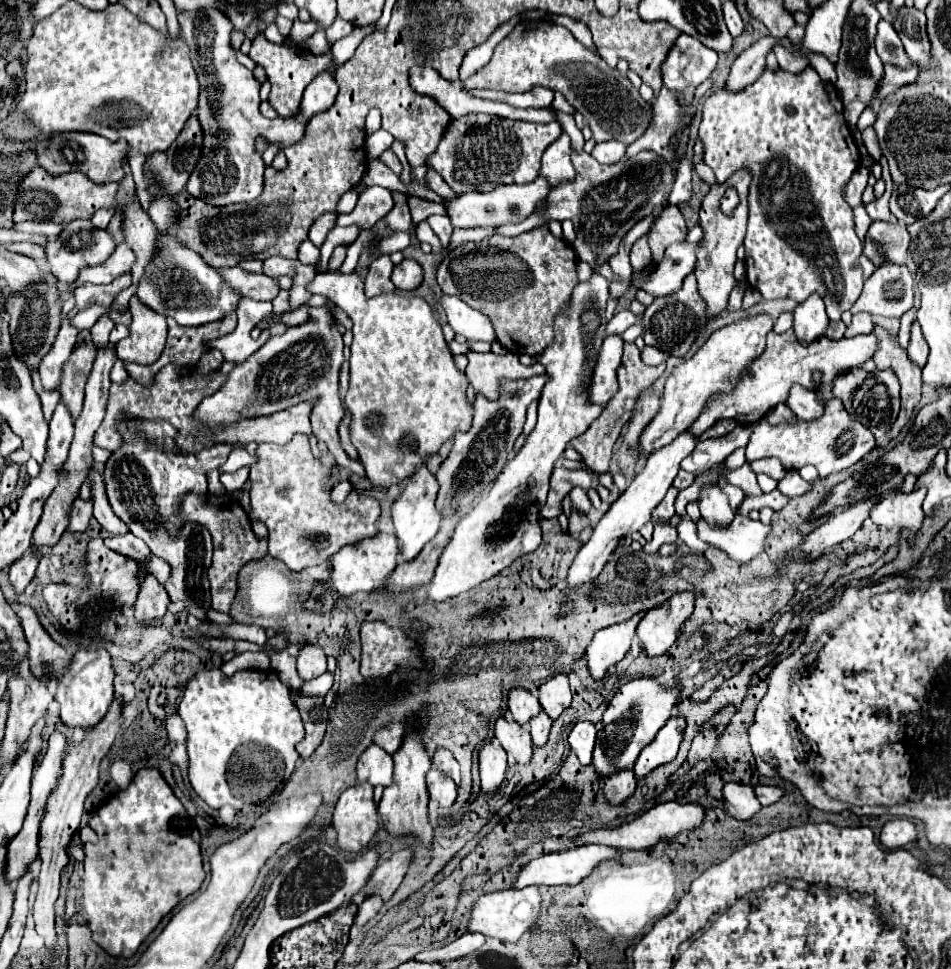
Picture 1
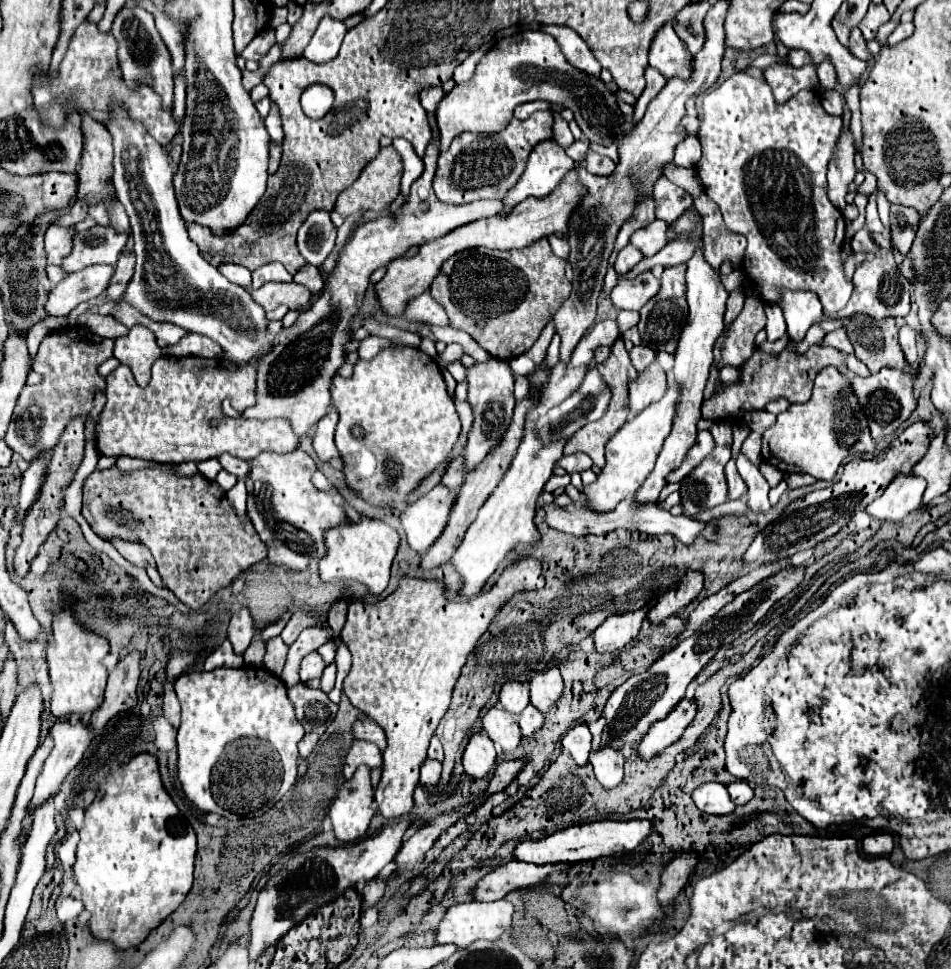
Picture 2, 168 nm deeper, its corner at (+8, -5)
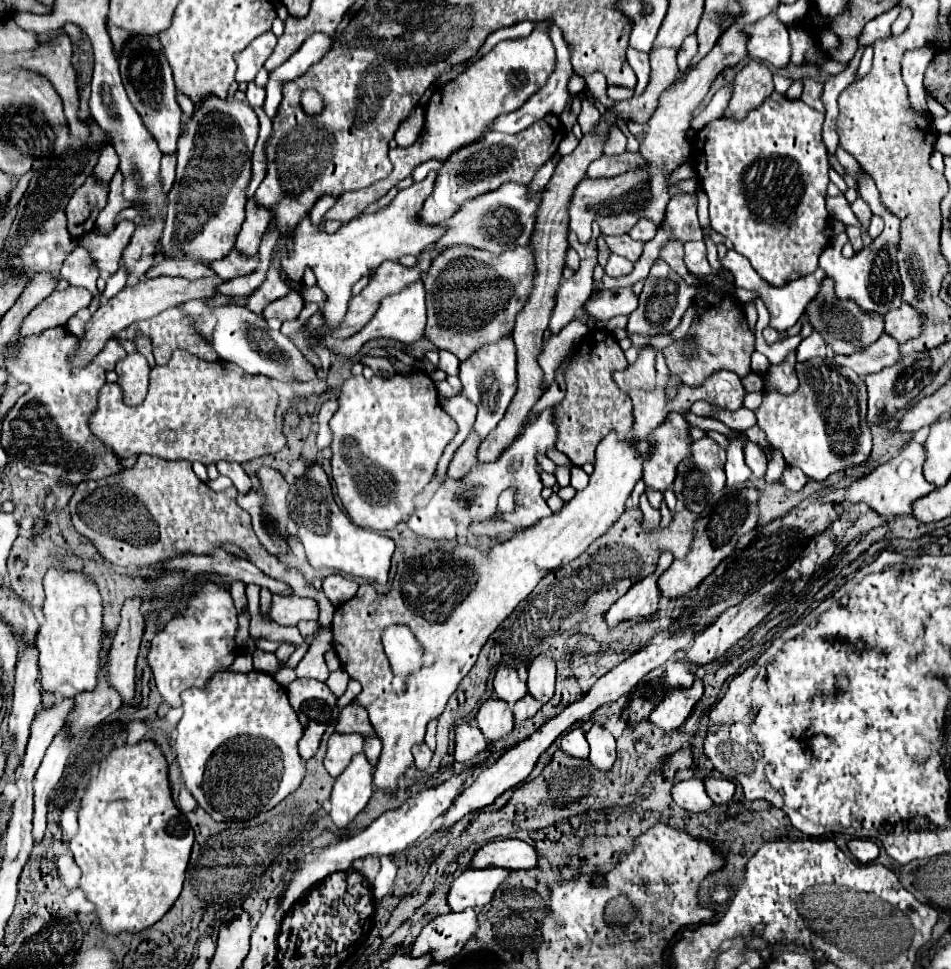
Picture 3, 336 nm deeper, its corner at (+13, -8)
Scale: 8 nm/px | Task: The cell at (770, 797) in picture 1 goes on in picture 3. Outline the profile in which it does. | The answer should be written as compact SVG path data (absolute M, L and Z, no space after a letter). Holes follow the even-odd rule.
M707 778L705 780L705 790L709 794L709 798L715 802L715 804L725 804L733 798L735 794L735 784L731 780L715 780L715 778Z

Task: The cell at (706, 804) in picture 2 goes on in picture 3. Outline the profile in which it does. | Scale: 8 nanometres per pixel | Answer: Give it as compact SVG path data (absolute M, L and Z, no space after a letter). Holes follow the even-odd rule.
M697 778L675 784L671 792L673 792L673 800L687 812L705 812L713 806L709 794L705 792L705 784Z

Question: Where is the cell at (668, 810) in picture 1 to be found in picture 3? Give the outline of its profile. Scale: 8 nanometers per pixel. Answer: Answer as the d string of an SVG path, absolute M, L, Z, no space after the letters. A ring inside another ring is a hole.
M495 840L477 850L473 858L473 868L511 868L529 870L537 864L537 848L523 840Z

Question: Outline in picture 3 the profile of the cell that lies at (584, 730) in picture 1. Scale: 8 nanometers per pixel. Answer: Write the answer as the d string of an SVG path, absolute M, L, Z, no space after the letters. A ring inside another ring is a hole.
M573 728L561 736L561 750L573 758L587 758L589 744L585 740L585 732L581 728Z

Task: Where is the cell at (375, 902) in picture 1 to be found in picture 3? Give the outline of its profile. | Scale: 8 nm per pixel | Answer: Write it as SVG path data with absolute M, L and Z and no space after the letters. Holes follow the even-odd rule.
M365 858L365 860L357 860L357 864L353 864L353 868L369 882L373 884L377 872L379 872L379 860L377 858Z

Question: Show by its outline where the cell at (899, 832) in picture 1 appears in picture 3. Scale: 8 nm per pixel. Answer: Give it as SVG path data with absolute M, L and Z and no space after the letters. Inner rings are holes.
M851 840L847 846L851 854L863 864L869 864L879 856L879 846L873 840Z

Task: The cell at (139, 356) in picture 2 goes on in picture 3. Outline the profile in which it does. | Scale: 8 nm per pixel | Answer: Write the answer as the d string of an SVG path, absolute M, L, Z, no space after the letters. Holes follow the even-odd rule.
M141 352L127 354L125 360L117 362L115 372L117 372L119 384L125 392L125 402L127 404L141 404L145 400L147 384L149 384L147 358Z

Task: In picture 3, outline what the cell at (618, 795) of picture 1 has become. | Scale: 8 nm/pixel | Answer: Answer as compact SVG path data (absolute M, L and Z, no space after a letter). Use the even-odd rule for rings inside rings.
M593 724L593 728L587 732L587 742L591 746L589 762L601 770L609 772L615 762L615 738L609 730L601 728L599 724Z

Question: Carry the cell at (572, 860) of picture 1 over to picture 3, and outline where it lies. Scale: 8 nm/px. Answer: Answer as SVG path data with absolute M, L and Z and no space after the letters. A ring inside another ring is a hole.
M483 868L483 870L465 870L459 878L453 880L447 902L453 912L461 912L469 906L485 906L491 902L493 894L507 880L511 870L507 868Z

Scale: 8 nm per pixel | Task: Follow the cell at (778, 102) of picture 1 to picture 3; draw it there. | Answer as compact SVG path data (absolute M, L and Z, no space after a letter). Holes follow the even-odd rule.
M775 92L761 106L749 110L743 120L717 118L705 124L695 136L691 164L701 180L703 192L709 196L711 226L733 240L735 250L745 256L771 286L785 286L793 272L801 276L815 272L819 254L831 242L827 236L831 216L825 206L831 180L827 174L827 150L821 140L823 122L825 114L801 100L787 100Z

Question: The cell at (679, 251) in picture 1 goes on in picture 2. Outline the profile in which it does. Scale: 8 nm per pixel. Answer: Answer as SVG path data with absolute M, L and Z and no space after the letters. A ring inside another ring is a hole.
M644 271L636 279L620 279L610 293L610 301L616 309L640 311L640 307L658 293L658 285L660 279L656 279L650 271Z

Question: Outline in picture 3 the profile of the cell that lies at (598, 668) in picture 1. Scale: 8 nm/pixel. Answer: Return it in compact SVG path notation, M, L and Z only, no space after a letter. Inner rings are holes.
M663 552L657 570L651 576L633 584L633 588L609 608L609 612L605 614L605 622L609 628L615 628L631 618L649 618L657 612L657 604L661 598L657 590L657 578L671 566L671 562L673 556L669 552Z

